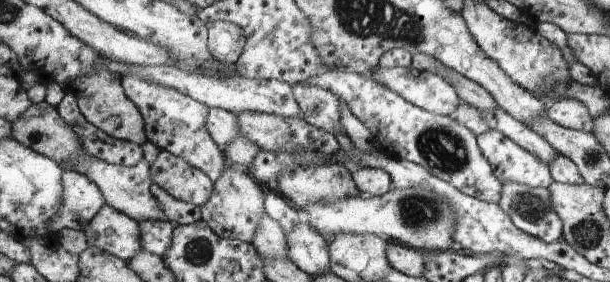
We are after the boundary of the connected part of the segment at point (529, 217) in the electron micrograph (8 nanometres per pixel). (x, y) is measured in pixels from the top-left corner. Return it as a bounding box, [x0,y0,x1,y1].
[498,181,564,243]

